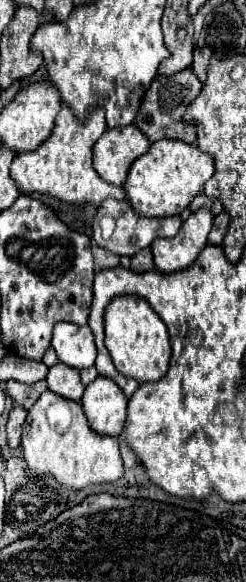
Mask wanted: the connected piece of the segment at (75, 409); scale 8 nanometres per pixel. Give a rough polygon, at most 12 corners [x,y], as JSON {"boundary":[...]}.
{"boundary":[[44,391],[20,451],[36,477],[72,491],[118,483],[116,437],[82,405]]}

